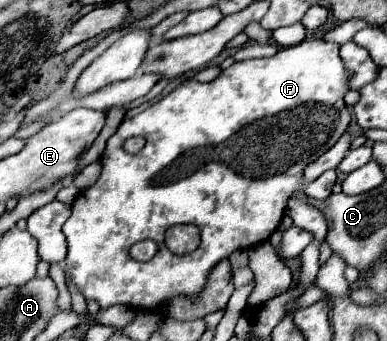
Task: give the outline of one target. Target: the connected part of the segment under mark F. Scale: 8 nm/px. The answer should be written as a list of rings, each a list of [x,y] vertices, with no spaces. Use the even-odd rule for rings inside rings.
[[[313,39],[313,41],[303,41],[299,45],[293,45],[293,47],[279,49],[269,59],[249,59],[249,61],[233,63],[231,67],[223,69],[219,73],[219,77],[213,79],[211,83],[197,83],[197,81],[181,83],[169,95],[165,95],[163,99],[149,105],[145,111],[133,115],[131,119],[129,117],[123,119],[123,123],[119,125],[115,135],[107,141],[105,153],[101,157],[101,165],[103,165],[101,177],[97,179],[95,185],[91,185],[87,191],[81,191],[77,195],[75,203],[71,205],[71,217],[63,225],[63,233],[65,233],[67,243],[69,243],[69,253],[67,253],[67,259],[65,259],[65,267],[67,267],[67,273],[73,277],[73,283],[85,295],[85,299],[95,299],[101,307],[127,305],[127,307],[133,307],[133,309],[153,309],[153,307],[163,305],[165,301],[169,301],[171,297],[177,297],[177,295],[193,297],[205,287],[207,275],[209,275],[211,267],[215,267],[215,263],[219,263],[221,259],[227,259],[237,249],[249,249],[249,247],[269,239],[269,235],[279,227],[279,221],[281,221],[281,217],[285,213],[285,207],[287,207],[287,199],[295,191],[301,191],[301,187],[303,187],[303,169],[311,161],[321,157],[327,149],[331,149],[337,143],[337,139],[349,127],[351,115],[349,115],[347,105],[343,103],[343,95],[349,91],[347,81],[349,81],[349,73],[343,67],[343,61],[339,57],[339,45],[327,43],[327,41],[321,41],[321,39]],[[135,135],[145,137],[147,143],[137,155],[129,155],[129,153],[123,151],[121,145],[123,145],[125,139],[135,137]],[[183,223],[191,223],[191,225],[197,225],[201,229],[201,245],[189,255],[173,255],[163,243],[165,231],[169,227],[173,227],[173,225],[183,225]],[[143,239],[153,239],[159,245],[157,255],[147,263],[133,261],[127,255],[129,247],[133,243],[137,243],[137,241],[143,241]]]

